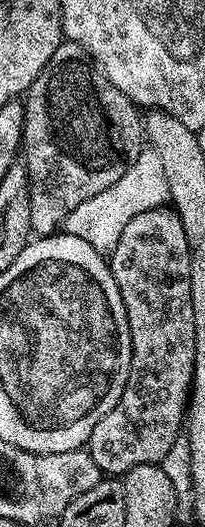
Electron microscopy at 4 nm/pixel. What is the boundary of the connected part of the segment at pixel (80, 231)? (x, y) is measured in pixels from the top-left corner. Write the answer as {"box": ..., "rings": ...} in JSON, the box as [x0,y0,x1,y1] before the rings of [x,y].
{"box":[63,147,169,255],"rings":[[[145,147],[131,163],[131,167],[123,171],[121,178],[115,179],[115,183],[107,187],[107,191],[99,191],[99,195],[79,203],[79,207],[75,207],[75,211],[71,211],[71,215],[65,220],[63,229],[64,232],[91,243],[91,247],[95,247],[95,251],[102,255],[112,255],[115,243],[119,243],[119,235],[123,235],[123,227],[127,227],[127,223],[131,223],[135,215],[148,209],[160,208],[168,201],[169,188],[163,175],[163,163],[159,163],[156,149]]]}

